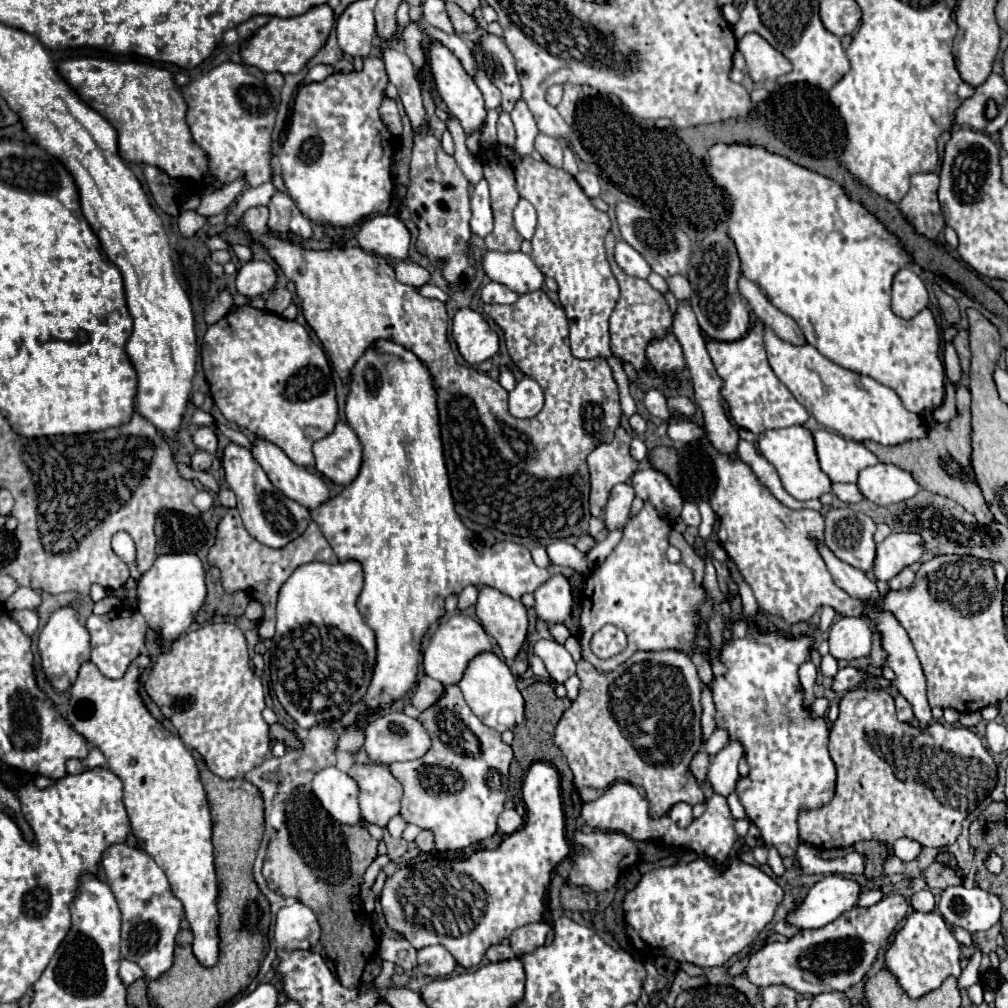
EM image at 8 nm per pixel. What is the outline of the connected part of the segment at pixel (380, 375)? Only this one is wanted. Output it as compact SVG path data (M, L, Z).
M379 340L359 358L351 376L353 380L349 384L345 414L349 426L361 440L363 464L359 476L345 486L339 496L311 510L311 518L321 526L339 562L357 560L363 566L365 584L357 598L357 608L365 616L365 622L371 626L377 640L373 678L361 700L367 712L359 714L359 720L355 720L351 728L339 730L339 740L335 744L335 750L353 755L362 750L365 738L363 724L379 714L387 704L403 700L415 688L423 636L433 622L445 616L447 596L459 594L465 586L475 582L475 586L493 586L519 600L525 592L535 592L537 586L541 586L551 574L545 568L535 566L529 550L519 544L497 542L491 548L475 544L471 530L467 530L455 514L439 436L435 388L431 384L429 370L413 352L395 342Z

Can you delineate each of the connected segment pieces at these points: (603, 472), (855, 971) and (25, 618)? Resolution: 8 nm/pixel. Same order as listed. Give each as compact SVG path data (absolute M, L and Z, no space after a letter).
M619 426L611 442L597 446L589 454L587 462L591 472L591 516L599 516L603 512L609 500L609 492L615 484L627 482L635 474L637 462L629 454L631 440L631 434Z
M889 894L871 908L851 908L839 916L839 920L817 928L799 930L789 942L765 944L757 950L745 966L745 976L759 988L771 984L785 984L799 994L823 994L843 992L863 980L871 964L875 962L877 950L887 944L895 926L907 916L907 900L899 894Z
M13 610L9 612L9 616L21 626L21 630L25 634L33 634L37 630L37 624L39 624L39 618L33 610Z

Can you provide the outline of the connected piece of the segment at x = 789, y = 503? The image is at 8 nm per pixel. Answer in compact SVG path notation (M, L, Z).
M741 440L741 442L739 442L739 458L755 472L757 480L759 480L761 484L765 484L765 486L769 488L769 492L771 492L781 504L785 504L787 508L791 508L791 510L801 510L801 508L821 510L821 502L819 502L819 500L799 502L799 500L795 500L793 496L789 496L789 494L785 492L785 488L781 486L781 480L779 480L779 476L777 476L775 466L769 464L769 462L755 450L753 444Z

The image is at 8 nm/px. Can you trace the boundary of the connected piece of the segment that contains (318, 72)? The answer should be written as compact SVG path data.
M319 64L319 66L315 66L315 68L311 68L311 70L307 72L307 76L299 82L299 86L307 86L307 84L313 84L313 82L321 82L321 80L325 80L327 76L331 76L333 72L335 72L333 66L323 66L323 64Z

